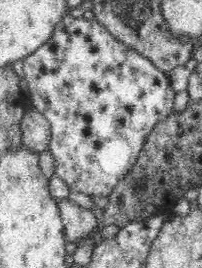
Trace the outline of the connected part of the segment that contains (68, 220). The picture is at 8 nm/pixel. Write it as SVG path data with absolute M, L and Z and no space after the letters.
M68 199L60 201L59 207L68 242L78 243L98 229L98 219L92 210L83 209Z

